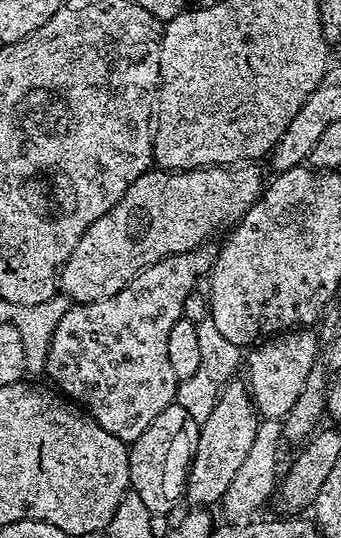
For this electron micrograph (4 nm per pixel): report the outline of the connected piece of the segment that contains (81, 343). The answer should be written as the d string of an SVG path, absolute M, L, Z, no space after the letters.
M212 244L196 246L190 252L178 252L174 256L166 256L162 260L158 260L152 266L147 266L144 270L139 270L134 276L134 280L130 280L130 284L126 284L126 288L122 288L118 292L114 292L114 296L110 296L106 300L94 300L93 302L81 302L79 304L69 305L69 310L61 316L52 326L54 336L50 340L50 352L46 356L46 364L44 369L47 377L52 377L51 385L55 387L59 393L67 396L77 406L83 408L87 414L98 424L102 424L102 428L106 428L106 432L110 432L114 436L118 436L125 444L131 444L138 440L138 436L142 436L142 432L146 432L146 428L150 428L156 417L164 411L167 406L173 405L176 400L176 388L178 379L174 376L174 367L170 364L170 355L167 338L170 336L170 328L174 328L174 324L178 324L178 320L184 317L182 312L182 304L186 304L186 296L190 296L199 286L200 277L207 275L211 271L212 266L216 263L217 247Z

